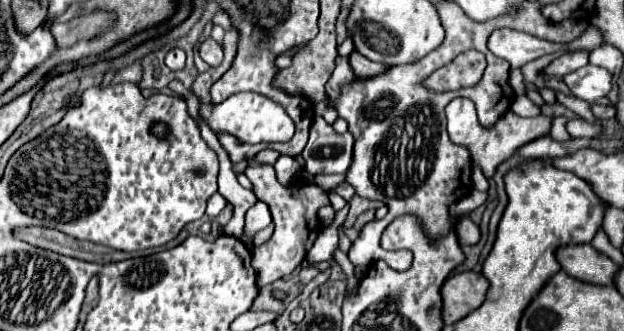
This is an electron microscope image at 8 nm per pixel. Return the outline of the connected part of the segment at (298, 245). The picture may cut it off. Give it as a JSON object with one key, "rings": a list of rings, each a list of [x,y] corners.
{"rings":[[[256,165],[256,167],[246,167],[246,177],[254,185],[254,193],[260,201],[268,203],[272,219],[274,219],[274,235],[260,247],[252,249],[252,267],[256,269],[256,283],[260,287],[274,283],[276,279],[290,275],[300,261],[306,257],[310,251],[314,239],[318,237],[318,207],[328,205],[328,195],[322,189],[298,189],[298,187],[282,187],[276,179],[274,167],[272,165]]]}

